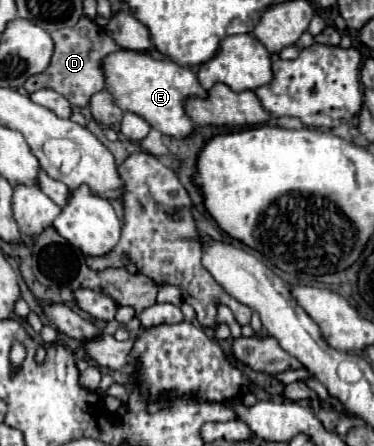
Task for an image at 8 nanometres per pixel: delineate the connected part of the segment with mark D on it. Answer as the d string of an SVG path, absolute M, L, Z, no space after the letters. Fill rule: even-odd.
M83 16L71 28L61 28L61 30L51 32L51 38L53 38L53 44L55 44L53 58L43 72L31 76L25 82L25 90L31 94L31 92L41 90L41 88L51 88L57 94L65 96L73 108L83 108L83 106L89 104L89 98L95 92L105 88L101 58L107 56L109 52L119 50L119 46L115 44L115 40L111 40L111 36L107 36L107 32L103 32L101 26L97 26L87 16Z

